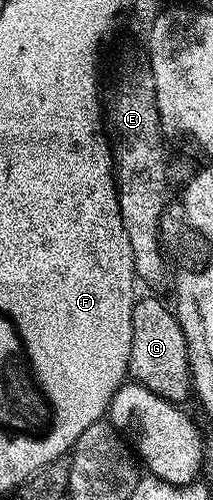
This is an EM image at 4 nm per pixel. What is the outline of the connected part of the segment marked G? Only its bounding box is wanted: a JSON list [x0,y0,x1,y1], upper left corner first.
[128,296,193,403]

